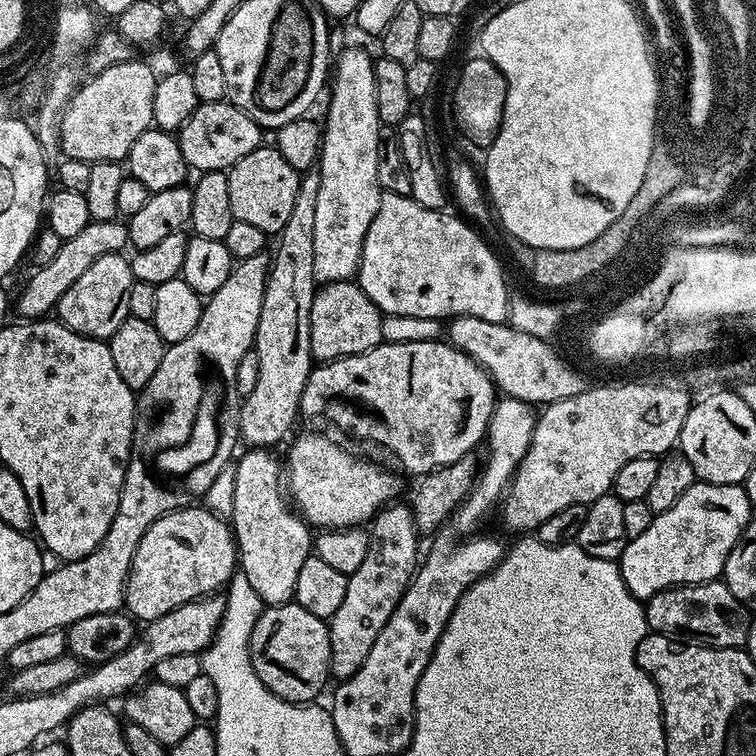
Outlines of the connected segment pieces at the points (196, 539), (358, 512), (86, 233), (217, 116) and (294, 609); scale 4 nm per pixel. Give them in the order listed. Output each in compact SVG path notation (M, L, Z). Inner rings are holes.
M189 506L179 508L154 522L146 534L142 534L142 542L138 542L138 550L134 550L132 565L128 571L128 580L124 583L124 603L127 615L140 622L157 620L162 614L170 614L178 606L191 600L219 593L228 584L238 568L236 538L227 519L219 520L208 508Z
M308 432L298 437L288 452L286 492L295 511L313 529L358 528L367 525L381 508L399 497L396 495L400 492L401 477L392 472L368 460L359 460L344 448L332 448L328 436Z
M119 219L106 222L91 221L86 226L86 230L82 230L82 234L61 243L58 255L51 262L46 262L46 266L33 271L34 274L25 282L20 297L17 300L15 297L15 311L17 308L22 314L21 317L24 318L47 317L55 309L62 294L66 294L66 290L70 290L70 286L74 286L74 282L78 282L78 278L82 278L82 274L86 274L86 270L90 270L90 266L94 266L94 262L98 262L98 258L115 252L123 253L128 247L127 223L121 222Z
M215 100L209 104L202 102L197 106L194 114L190 114L190 118L186 118L186 122L180 127L178 139L182 158L186 158L189 169L197 173L223 172L246 158L246 154L261 147L260 135L262 129L254 122L254 118L250 118L250 114L231 102Z
M294 602L265 607L250 634L250 662L254 674L280 699L311 704L330 681L330 634L325 621Z

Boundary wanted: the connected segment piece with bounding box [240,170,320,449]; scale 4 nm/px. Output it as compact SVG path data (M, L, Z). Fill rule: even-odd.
M309 170L300 178L298 195L294 197L294 210L286 226L278 233L276 253L271 253L268 281L264 284L262 314L258 314L258 330L254 351L258 354L258 383L240 405L240 440L248 448L271 449L292 427L300 416L302 390L310 378L314 361L310 346L310 306L316 297L317 283L314 274L314 213L318 203L319 171Z

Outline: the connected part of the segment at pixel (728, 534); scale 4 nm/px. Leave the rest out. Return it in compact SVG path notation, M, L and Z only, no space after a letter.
M697 482L670 506L670 510L653 515L650 527L642 534L631 537L625 543L619 558L622 582L634 599L647 602L651 596L680 584L704 584L717 579L723 573L724 563L733 546L739 542L744 527L753 519L754 506L746 494L743 484L705 484Z

